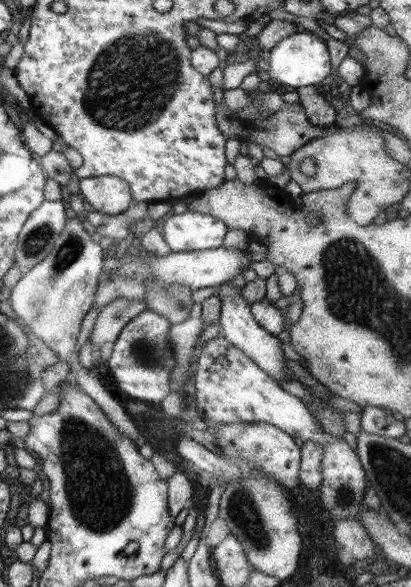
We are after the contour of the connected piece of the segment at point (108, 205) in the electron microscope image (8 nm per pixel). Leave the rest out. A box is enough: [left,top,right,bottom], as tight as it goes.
[78,177,133,215]

